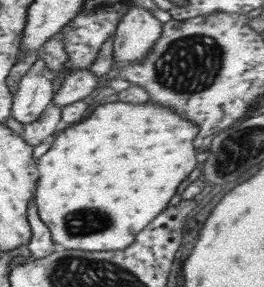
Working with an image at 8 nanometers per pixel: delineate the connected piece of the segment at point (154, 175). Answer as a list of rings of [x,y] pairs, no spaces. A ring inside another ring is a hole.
[[[152,101],[138,105],[108,102],[97,106],[82,123],[64,129],[66,131],[49,140],[50,148],[37,160],[33,201],[40,219],[50,230],[53,242],[66,249],[98,252],[128,247],[136,239],[136,234],[168,207],[182,181],[202,159],[196,157],[192,145],[198,135],[198,125],[184,121],[180,115]]]

